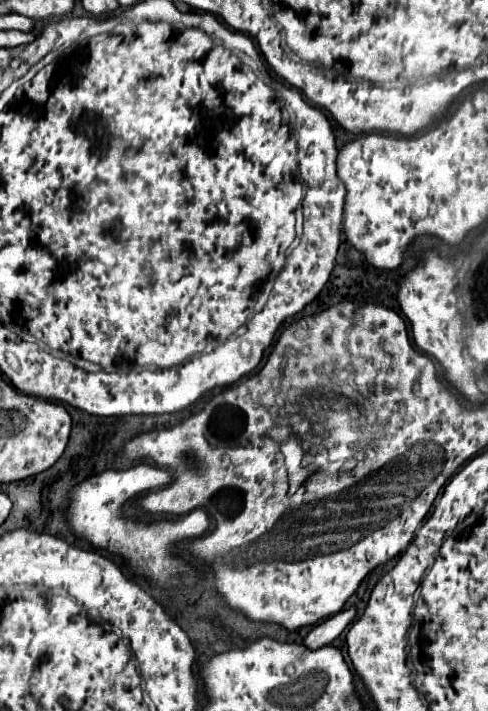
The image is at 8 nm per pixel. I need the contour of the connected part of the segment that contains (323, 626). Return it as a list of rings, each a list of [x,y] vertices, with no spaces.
[[[343,609],[343,611],[339,611],[337,615],[321,621],[321,623],[317,623],[317,625],[305,635],[303,645],[305,645],[307,649],[319,649],[319,647],[323,647],[323,645],[329,645],[329,643],[351,623],[353,617],[355,617],[355,609]]]

